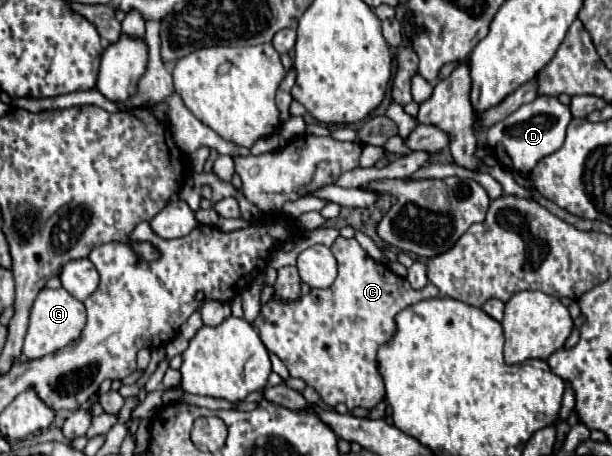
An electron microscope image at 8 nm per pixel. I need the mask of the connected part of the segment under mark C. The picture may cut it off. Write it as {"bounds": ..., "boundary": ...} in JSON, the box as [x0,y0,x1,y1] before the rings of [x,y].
{"bounds":[252,236,440,410],"boundary":[[[338,236],[336,242],[330,246],[330,250],[338,262],[338,276],[330,288],[312,290],[300,300],[288,304],[274,296],[260,310],[260,314],[254,318],[252,324],[254,328],[258,328],[264,346],[286,364],[290,376],[302,378],[308,386],[312,386],[320,394],[324,404],[334,408],[336,404],[344,402],[348,410],[356,406],[370,410],[384,400],[384,380],[376,370],[376,352],[378,346],[382,346],[384,342],[388,342],[388,338],[392,338],[396,328],[394,316],[412,302],[420,302],[426,298],[440,298],[440,292],[432,284],[414,290],[406,278],[396,276],[386,264],[372,260],[356,242],[356,238]]]}

